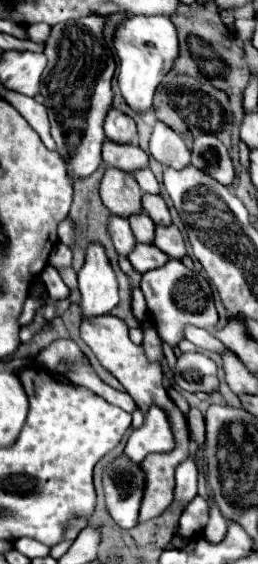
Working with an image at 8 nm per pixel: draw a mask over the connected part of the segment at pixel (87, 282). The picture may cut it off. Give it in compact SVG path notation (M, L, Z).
M90 242L86 248L84 266L78 272L78 288L82 292L80 308L84 318L108 314L118 304L118 280L100 242Z

